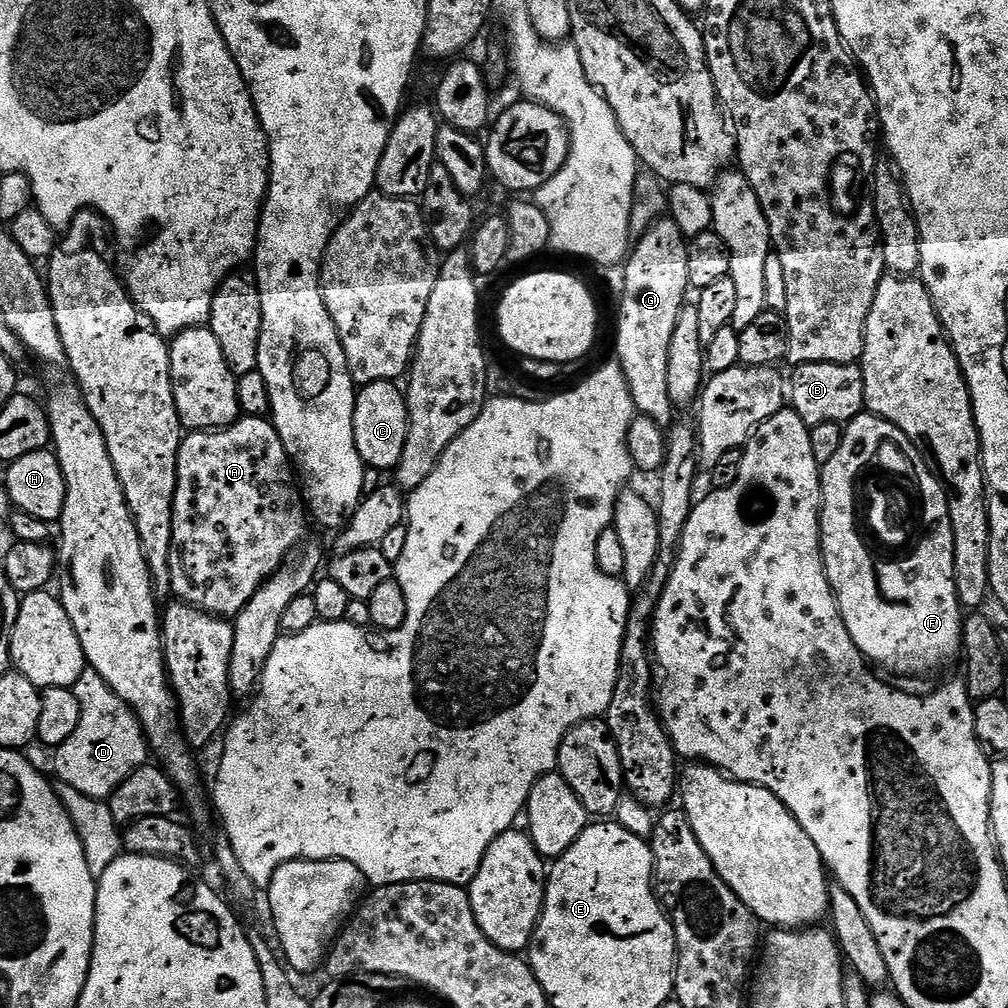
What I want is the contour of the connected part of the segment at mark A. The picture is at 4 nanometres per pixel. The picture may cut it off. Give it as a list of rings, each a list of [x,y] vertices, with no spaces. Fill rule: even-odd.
[[[241,415],[240,419],[235,420],[228,428],[192,430],[181,439],[178,462],[176,463],[174,538],[170,542],[170,574],[172,575],[172,590],[177,601],[191,604],[193,608],[200,608],[203,612],[210,612],[214,616],[235,618],[244,609],[246,602],[250,602],[250,598],[254,598],[254,594],[259,588],[279,568],[283,568],[289,557],[305,543],[304,531],[307,530],[308,524],[310,525],[310,520],[306,515],[306,501],[302,495],[301,485],[298,483],[297,473],[294,471],[292,461],[288,459],[286,446],[282,446],[282,438],[271,419],[262,416]]]

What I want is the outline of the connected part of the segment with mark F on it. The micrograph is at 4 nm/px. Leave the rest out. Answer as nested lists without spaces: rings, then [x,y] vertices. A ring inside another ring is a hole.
[[[855,416],[844,428],[842,446],[838,446],[834,458],[822,465],[820,499],[820,552],[824,555],[824,573],[836,595],[836,604],[846,622],[846,630],[850,630],[850,638],[865,660],[873,665],[881,664],[886,671],[897,672],[900,676],[924,676],[927,672],[938,671],[955,656],[957,659],[962,652],[962,605],[956,596],[954,582],[954,534],[948,509],[948,494],[944,485],[928,469],[910,438],[906,438],[906,434],[898,430],[898,426],[880,416]],[[884,436],[888,436],[889,442],[900,440],[900,448],[904,448],[904,452],[912,456],[912,464],[916,464],[916,476],[920,476],[920,484],[924,484],[924,496],[928,496],[928,536],[924,536],[924,548],[916,552],[916,560],[908,560],[908,564],[900,564],[900,568],[884,568],[884,572],[876,572],[876,568],[872,568],[872,562],[864,564],[864,550],[869,545],[860,539],[860,531],[856,529],[856,475],[877,459],[872,454],[872,444],[868,444],[868,440],[884,440]]]

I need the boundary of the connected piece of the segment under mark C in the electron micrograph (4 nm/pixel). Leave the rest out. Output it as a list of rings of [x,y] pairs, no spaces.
[[[387,380],[365,384],[356,393],[354,442],[367,467],[392,470],[402,458],[408,433],[408,401],[405,393],[396,387],[393,381]]]

